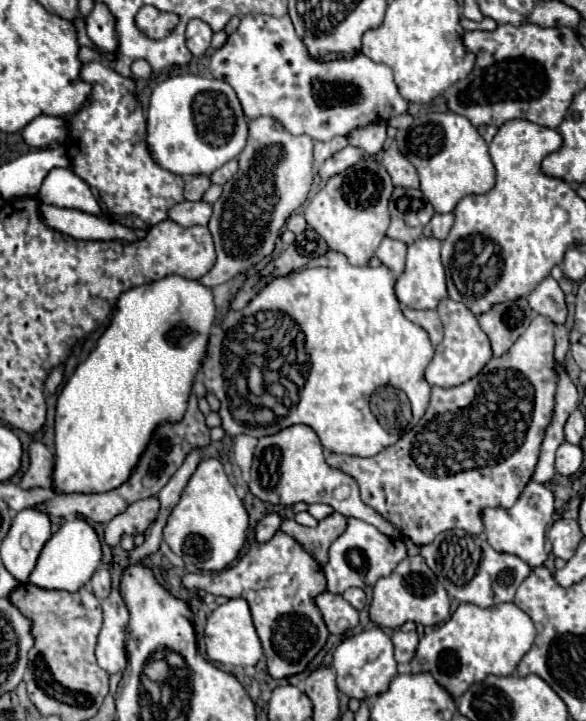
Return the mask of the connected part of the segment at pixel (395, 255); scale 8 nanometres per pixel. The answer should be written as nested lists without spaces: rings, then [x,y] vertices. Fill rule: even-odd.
[[[384,237],[380,247],[376,249],[376,257],[394,271],[394,275],[402,275],[404,271],[404,261],[406,261],[406,245],[402,241],[394,241],[390,237]]]

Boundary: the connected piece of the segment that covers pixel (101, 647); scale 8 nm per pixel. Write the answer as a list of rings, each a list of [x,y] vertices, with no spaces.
[[[112,589],[112,593],[102,601],[102,611],[104,611],[104,625],[98,635],[96,659],[98,665],[112,675],[124,671],[128,665],[124,649],[128,609],[118,589]]]

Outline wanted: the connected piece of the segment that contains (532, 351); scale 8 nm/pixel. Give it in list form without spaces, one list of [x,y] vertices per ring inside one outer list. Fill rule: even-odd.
[[[536,315],[510,351],[502,357],[492,357],[474,379],[450,389],[432,387],[428,411],[416,427],[400,437],[398,443],[368,459],[326,453],[326,463],[354,477],[362,501],[374,507],[416,545],[428,545],[436,535],[450,529],[464,529],[472,535],[482,535],[484,509],[512,507],[536,469],[544,429],[552,417],[556,391],[552,331],[554,323],[548,317]]]

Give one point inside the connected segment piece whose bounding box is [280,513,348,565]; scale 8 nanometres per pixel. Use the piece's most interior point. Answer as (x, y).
(316, 541)

